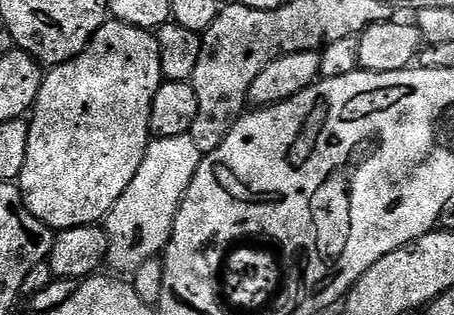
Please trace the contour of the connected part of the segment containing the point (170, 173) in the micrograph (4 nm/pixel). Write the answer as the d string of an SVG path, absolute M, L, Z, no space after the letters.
M191 133L149 141L134 180L130 180L126 192L122 192L106 219L106 262L109 267L134 272L167 247L180 202L190 188L194 172L198 172L201 157Z

